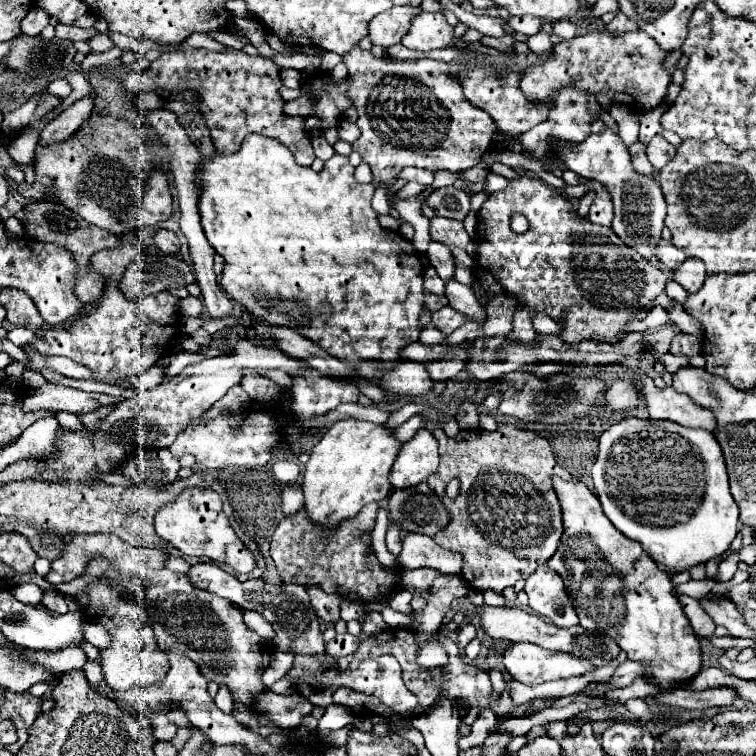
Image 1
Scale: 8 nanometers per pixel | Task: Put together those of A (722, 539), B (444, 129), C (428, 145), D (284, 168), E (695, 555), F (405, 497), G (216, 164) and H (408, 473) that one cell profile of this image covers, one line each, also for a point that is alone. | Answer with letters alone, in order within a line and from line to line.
A E
B C
D G
F
H

